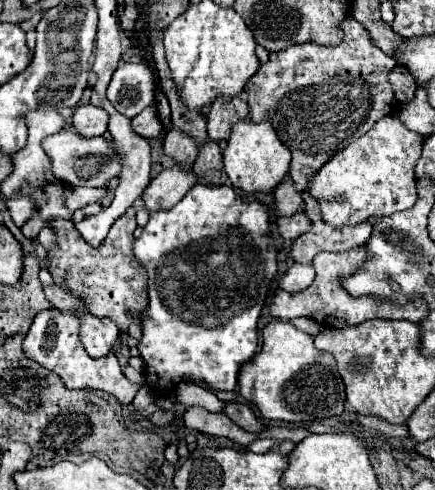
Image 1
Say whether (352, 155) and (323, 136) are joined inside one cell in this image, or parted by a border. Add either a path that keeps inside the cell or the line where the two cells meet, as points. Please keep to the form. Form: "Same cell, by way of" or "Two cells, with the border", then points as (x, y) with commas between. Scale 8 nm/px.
Two cells, with the border (312, 194), (309, 192), (309, 184), (313, 176), (337, 152), (344, 150), (347, 142), (358, 140), (383, 116), (390, 116)

